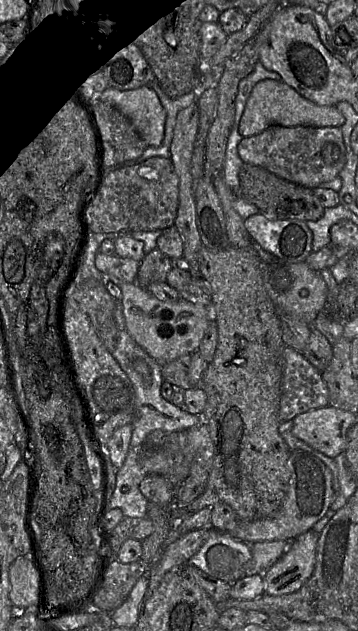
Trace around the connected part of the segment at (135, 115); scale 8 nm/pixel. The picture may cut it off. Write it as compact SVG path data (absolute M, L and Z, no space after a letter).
M106 85L97 98L119 109L133 124L148 147L158 147L164 138L166 111L149 85L121 91Z

